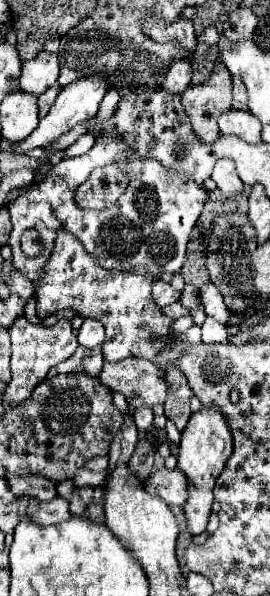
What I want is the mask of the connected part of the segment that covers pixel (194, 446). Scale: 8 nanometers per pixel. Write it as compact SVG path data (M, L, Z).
M203 407L201 411L191 415L187 427L181 433L179 455L177 455L177 469L183 471L183 475L189 481L189 499L183 505L183 511L187 517L187 531L191 535L203 533L207 527L207 519L209 519L211 503L213 503L213 487L231 451L233 451L233 439L231 439L227 421L215 407Z

